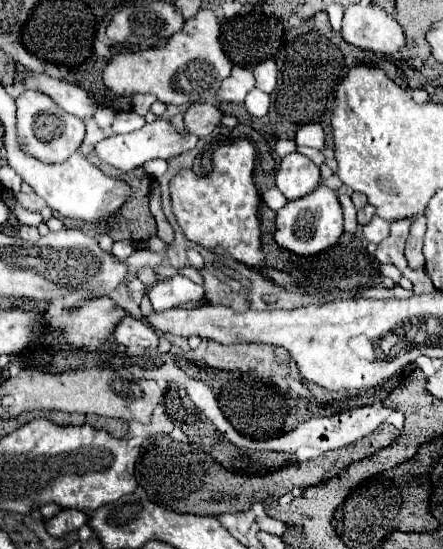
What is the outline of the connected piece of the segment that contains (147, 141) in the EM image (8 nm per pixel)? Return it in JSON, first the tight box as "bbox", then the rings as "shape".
{"bbox":[95,118,199,172],"shape":[[[157,118],[157,120],[145,124],[143,128],[135,130],[135,132],[115,134],[115,136],[109,136],[109,138],[101,140],[101,142],[95,146],[95,154],[97,154],[103,162],[107,162],[107,164],[111,164],[111,166],[115,166],[115,168],[119,168],[119,170],[123,170],[123,172],[131,172],[131,170],[135,170],[135,168],[139,168],[139,166],[143,166],[145,162],[155,160],[155,158],[163,158],[163,160],[177,158],[177,156],[181,156],[183,152],[193,150],[195,144],[197,144],[197,140],[199,140],[197,134],[179,132],[169,120]]]}

